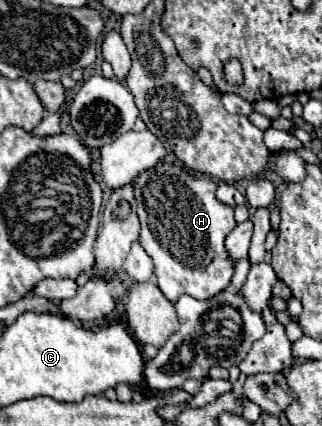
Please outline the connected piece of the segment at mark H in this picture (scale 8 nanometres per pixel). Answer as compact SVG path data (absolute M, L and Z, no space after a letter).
M158 163L156 167L140 173L134 179L132 187L134 187L134 201L136 201L140 225L142 225L140 245L154 261L154 275L166 299L174 303L182 293L196 299L210 299L218 295L222 289L226 289L230 285L236 265L230 253L226 251L224 239L236 227L236 221L234 221L234 207L218 201L216 181L208 175L192 175L178 163Z

